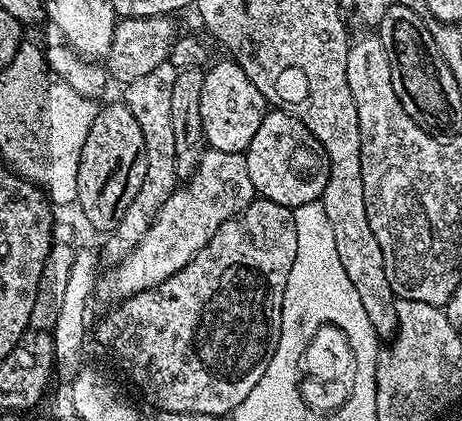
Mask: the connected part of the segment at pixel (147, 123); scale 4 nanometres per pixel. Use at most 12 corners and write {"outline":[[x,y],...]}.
{"outline":[[167,61],[125,84],[146,172],[112,238],[139,243],[179,186]]}

